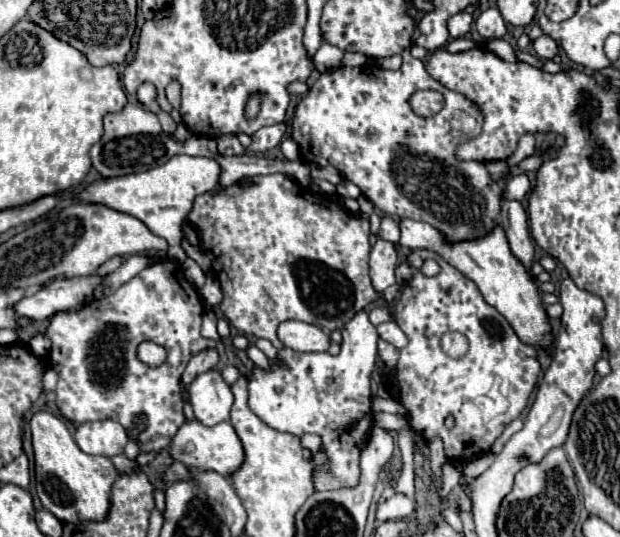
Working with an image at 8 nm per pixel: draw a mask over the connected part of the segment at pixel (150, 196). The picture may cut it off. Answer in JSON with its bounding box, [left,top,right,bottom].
[80,155,222,263]

